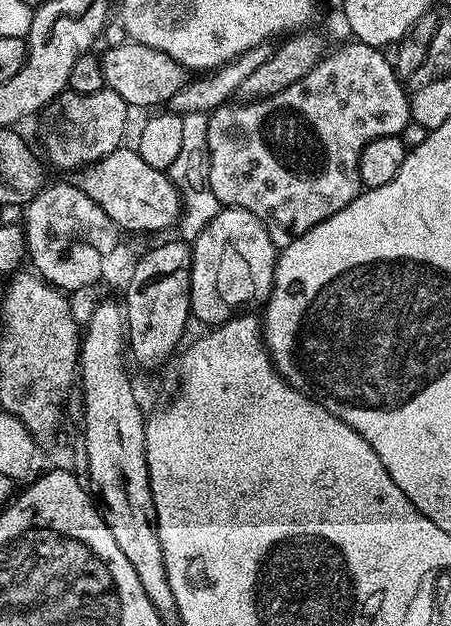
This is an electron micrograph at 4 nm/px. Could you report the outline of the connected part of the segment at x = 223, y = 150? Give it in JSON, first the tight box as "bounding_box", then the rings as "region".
{"bounding_box":[208,39,412,247],"region":[[[355,39],[349,40],[349,45],[341,47],[337,53],[325,56],[305,77],[298,79],[298,83],[290,83],[286,91],[282,91],[273,97],[267,97],[265,101],[250,101],[238,105],[234,109],[233,104],[219,105],[214,112],[208,114],[208,154],[210,155],[210,187],[214,195],[220,200],[221,206],[234,209],[245,209],[250,215],[258,215],[258,219],[266,227],[270,239],[278,247],[294,243],[306,231],[310,231],[318,223],[330,219],[338,211],[345,209],[354,198],[360,196],[362,186],[358,175],[358,159],[366,147],[374,139],[383,137],[398,137],[411,118],[412,107],[409,94],[404,94],[401,78],[398,76],[393,62],[383,57],[381,50],[374,45],[367,45]]]}

